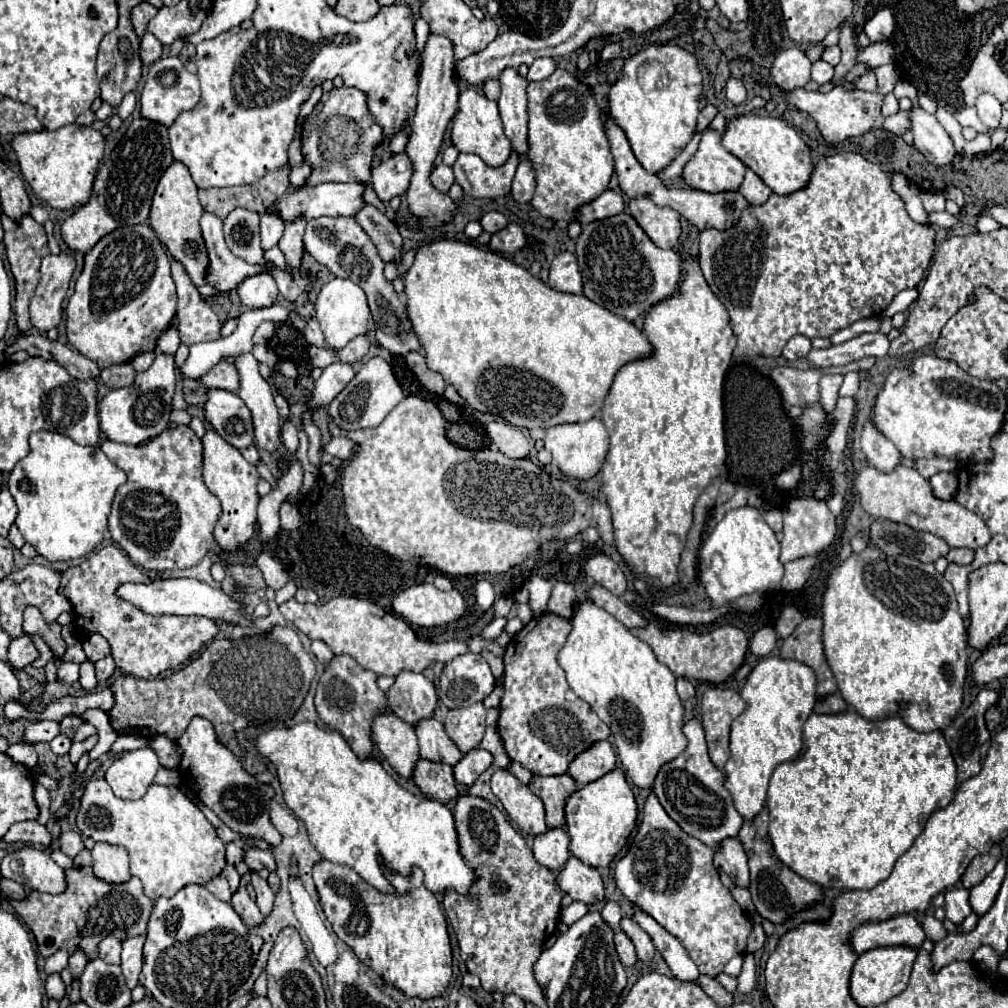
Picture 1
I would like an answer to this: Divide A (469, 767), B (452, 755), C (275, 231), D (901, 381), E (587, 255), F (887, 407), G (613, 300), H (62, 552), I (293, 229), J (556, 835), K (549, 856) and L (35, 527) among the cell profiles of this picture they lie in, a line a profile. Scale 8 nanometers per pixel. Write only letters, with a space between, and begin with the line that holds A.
A
B
C
D F
E G
H L
I
J K

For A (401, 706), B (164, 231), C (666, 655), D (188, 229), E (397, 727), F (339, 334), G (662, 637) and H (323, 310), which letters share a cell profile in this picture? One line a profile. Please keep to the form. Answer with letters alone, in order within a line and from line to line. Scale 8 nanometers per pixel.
A
B D
C G
E
F H

